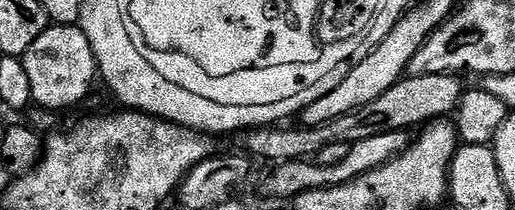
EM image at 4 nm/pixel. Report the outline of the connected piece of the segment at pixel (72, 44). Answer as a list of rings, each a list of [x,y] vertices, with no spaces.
[[[50,24],[46,32],[26,48],[22,61],[30,80],[32,101],[44,110],[68,110],[78,105],[98,82],[94,48],[90,48],[90,40],[86,40],[86,32],[79,24]]]

